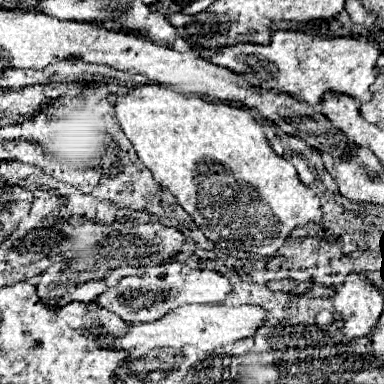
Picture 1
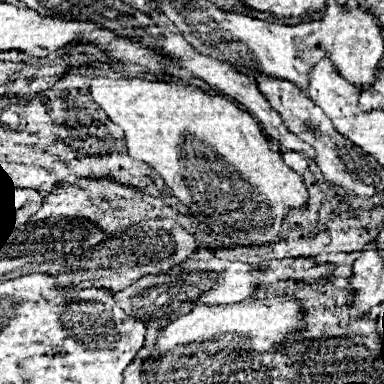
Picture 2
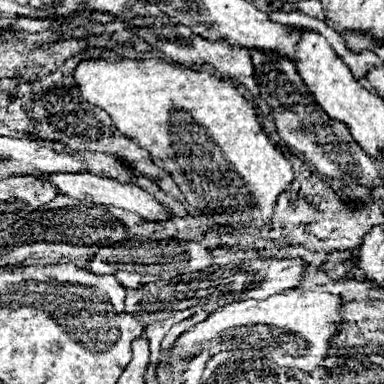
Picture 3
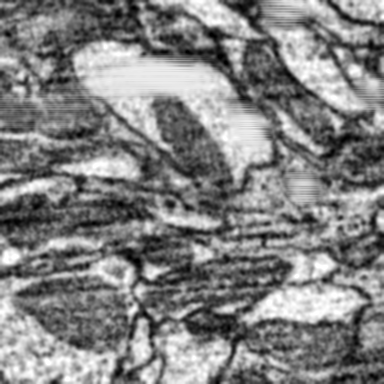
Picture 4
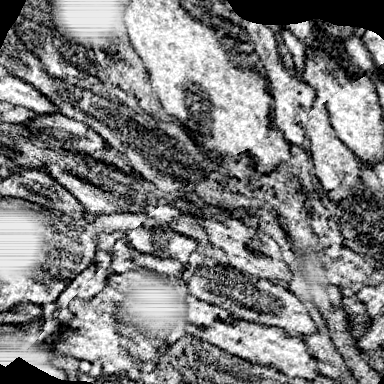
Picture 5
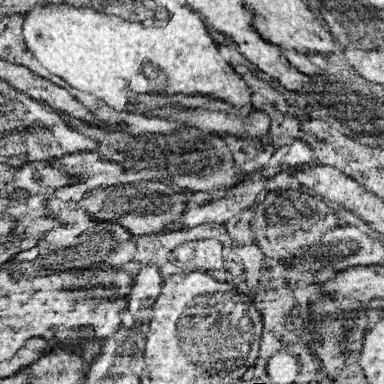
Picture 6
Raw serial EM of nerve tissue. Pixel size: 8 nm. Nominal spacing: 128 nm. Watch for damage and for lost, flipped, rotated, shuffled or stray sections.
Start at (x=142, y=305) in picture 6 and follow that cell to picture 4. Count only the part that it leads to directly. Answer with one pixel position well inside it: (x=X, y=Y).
(x=142, y=352)

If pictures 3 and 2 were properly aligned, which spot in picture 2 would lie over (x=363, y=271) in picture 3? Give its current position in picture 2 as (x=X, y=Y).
(x=363, y=270)

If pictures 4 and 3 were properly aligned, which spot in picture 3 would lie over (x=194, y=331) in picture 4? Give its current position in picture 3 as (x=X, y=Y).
(x=189, y=332)

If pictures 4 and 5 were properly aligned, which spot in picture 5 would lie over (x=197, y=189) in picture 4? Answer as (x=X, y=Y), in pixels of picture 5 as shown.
(x=207, y=183)

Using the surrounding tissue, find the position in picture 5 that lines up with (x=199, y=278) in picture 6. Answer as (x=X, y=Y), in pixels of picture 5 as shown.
(x=156, y=270)

